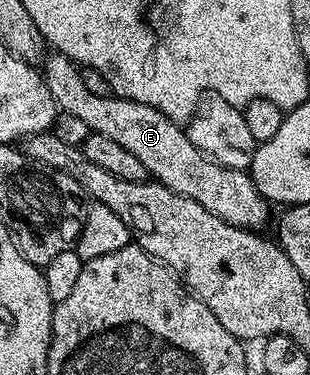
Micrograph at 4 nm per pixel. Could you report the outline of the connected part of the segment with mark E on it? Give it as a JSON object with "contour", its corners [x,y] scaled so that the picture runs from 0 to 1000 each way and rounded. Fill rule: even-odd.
{"contour":[[[152,144],[129,187],[135,211],[155,227],[155,248],[168,248],[168,269],[181,269],[190,296],[232,301],[265,317],[300,357],[352,365],[413,397],[413,408],[429,408],[452,440],[465,440],[487,480],[529,491],[594,525],[619,525],[619,536],[658,547],[671,568],[735,589],[735,600],[752,605],[845,611],[855,600],[877,552],[819,501],[819,483],[803,464],[710,440],[694,424],[632,397],[597,347],[558,328],[539,307],[490,291],[490,280],[390,264],[365,248],[297,248],[297,237],[271,227],[265,189],[216,147]]]}

